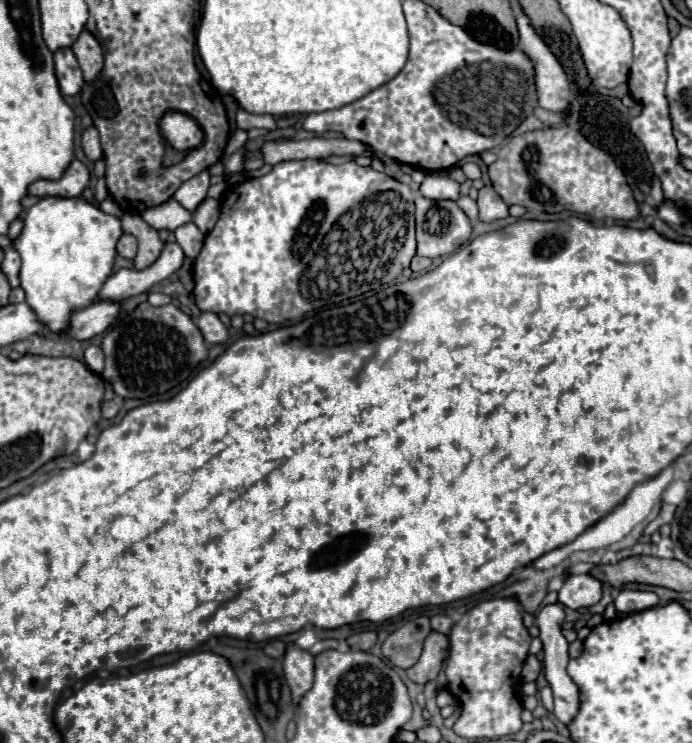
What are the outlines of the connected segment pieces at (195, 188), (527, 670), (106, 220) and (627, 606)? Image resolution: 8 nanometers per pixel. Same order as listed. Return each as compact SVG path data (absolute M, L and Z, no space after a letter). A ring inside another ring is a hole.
M202 171L200 175L188 179L176 193L174 199L188 209L190 213L194 213L198 209L198 205L208 197L208 187L210 187L210 173Z
M528 657L526 663L524 663L524 669L522 669L522 681L536 681L538 673L542 671L542 665L538 663L536 657Z
M42 197L24 211L22 219L24 229L12 239L12 247L22 259L20 281L26 291L26 303L52 333L60 333L66 329L74 309L88 307L110 277L116 243L124 233L122 223L84 197Z
M624 589L616 597L614 607L616 607L618 613L630 615L630 613L638 613L638 611L644 611L644 609L652 609L658 603L660 603L660 599L652 591L632 591L632 589Z

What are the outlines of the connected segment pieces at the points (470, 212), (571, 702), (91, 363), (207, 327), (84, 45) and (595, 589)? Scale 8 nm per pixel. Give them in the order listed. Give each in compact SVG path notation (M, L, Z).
M460 197L460 201L456 201L458 205L460 205L460 209L470 217L470 221L478 221L478 205L476 205L476 201L472 201L470 197Z
M560 603L542 607L540 613L538 613L538 617L536 617L536 625L540 629L540 639L542 639L542 645L544 645L544 675L546 675L546 681L550 685L550 689L554 691L554 715L556 715L558 721L562 721L564 725L568 725L572 721L572 717L576 715L576 711L578 711L580 699L578 699L578 687L576 687L576 683L566 673L568 661L570 661L570 655L568 655L570 643L566 641L566 637L560 631L562 621L564 621L564 607Z
M88 345L84 355L86 355L86 365L94 373L102 373L102 369L104 369L104 351L102 351L102 347L100 345Z
M200 313L196 319L196 325L202 331L206 343L210 343L210 345L224 343L228 339L228 331L216 313Z
M84 29L80 37L76 39L76 43L72 45L72 51L84 73L84 81L92 81L100 73L102 63L104 63L100 43L94 39L94 35L88 29Z
M570 575L558 591L558 601L568 609L592 607L602 599L602 583L592 575Z

